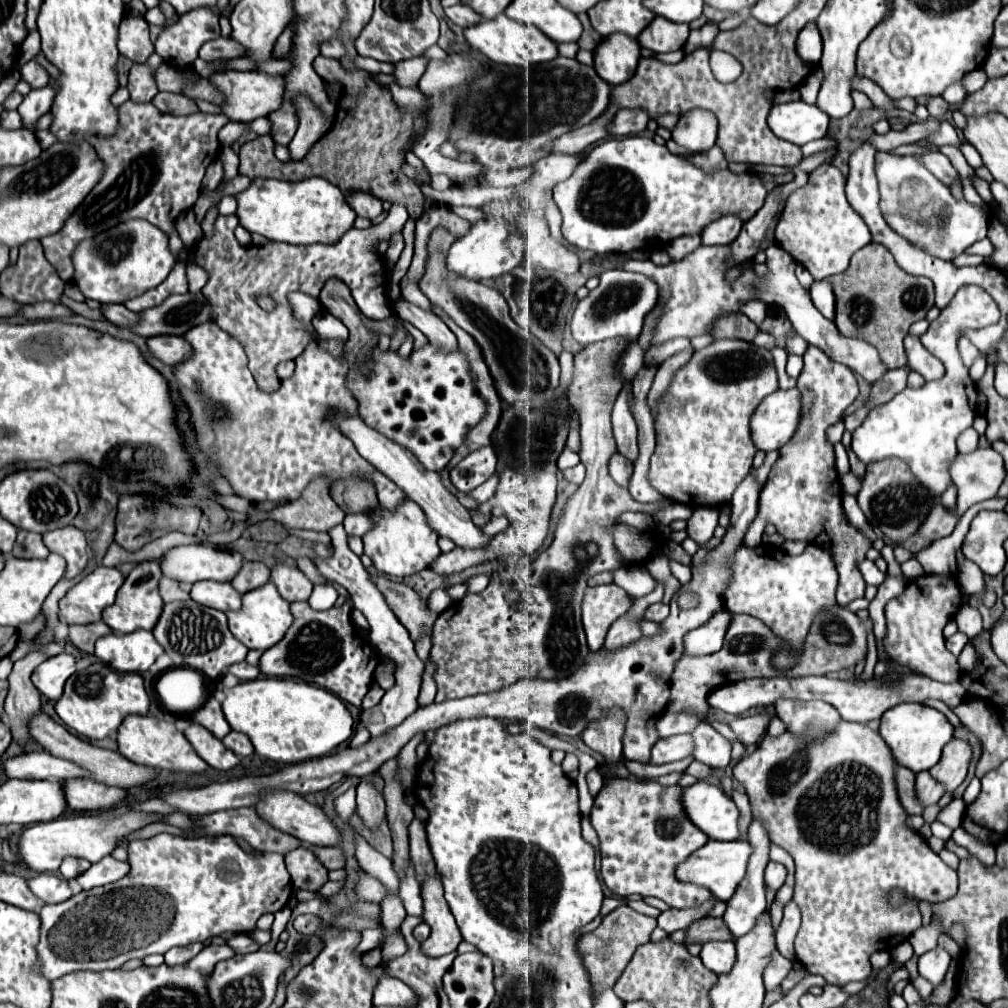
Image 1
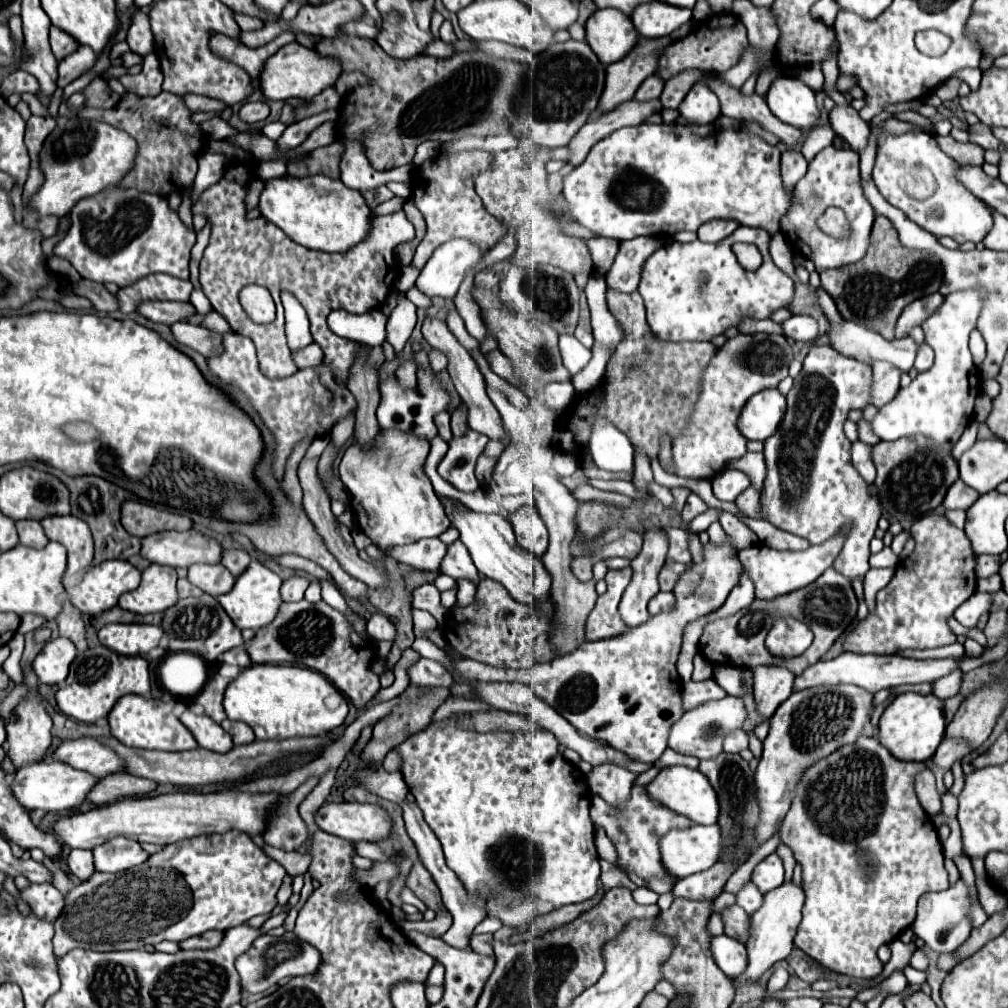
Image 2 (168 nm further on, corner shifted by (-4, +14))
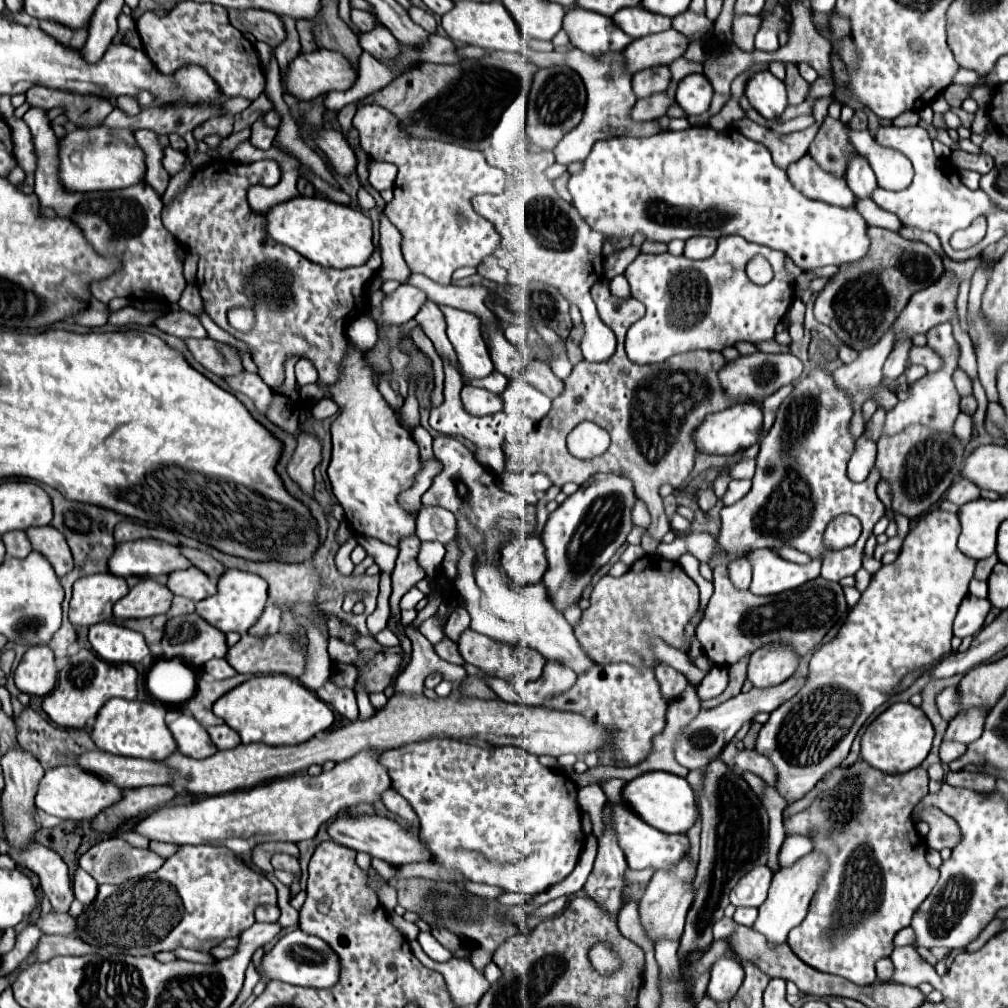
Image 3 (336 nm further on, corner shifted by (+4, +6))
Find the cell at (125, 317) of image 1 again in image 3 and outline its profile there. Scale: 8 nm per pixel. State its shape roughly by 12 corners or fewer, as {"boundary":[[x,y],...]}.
{"boundary":[[185,309],[169,311],[153,325],[169,335],[207,337],[195,315]]}

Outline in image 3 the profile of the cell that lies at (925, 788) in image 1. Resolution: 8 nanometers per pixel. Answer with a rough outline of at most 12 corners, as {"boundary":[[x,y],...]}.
{"boundary":[[981,709],[949,721],[943,741],[973,743],[983,733]]}

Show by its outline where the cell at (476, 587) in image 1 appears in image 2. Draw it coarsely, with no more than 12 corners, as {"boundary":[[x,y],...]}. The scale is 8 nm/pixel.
{"boundary":[[457,581],[457,601],[451,609],[467,607],[475,599],[471,581]]}

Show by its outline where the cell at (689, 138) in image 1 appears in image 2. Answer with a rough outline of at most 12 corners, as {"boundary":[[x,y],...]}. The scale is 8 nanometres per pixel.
{"boundary":[[703,81],[693,83],[679,111],[701,125],[721,115],[719,99]]}

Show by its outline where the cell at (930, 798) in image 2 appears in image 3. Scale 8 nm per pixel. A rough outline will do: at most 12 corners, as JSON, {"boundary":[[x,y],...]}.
{"boundary":[[923,807],[919,821],[929,823],[925,837],[935,851],[959,843],[957,823],[941,809]]}

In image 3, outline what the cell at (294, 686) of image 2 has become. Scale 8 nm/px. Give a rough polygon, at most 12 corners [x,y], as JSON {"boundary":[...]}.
{"boundary":[[255,675],[215,701],[241,743],[303,743],[331,707],[289,675]]}

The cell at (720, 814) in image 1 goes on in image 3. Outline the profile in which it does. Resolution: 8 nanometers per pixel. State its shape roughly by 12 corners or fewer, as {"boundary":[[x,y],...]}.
{"boundary":[[665,771],[625,785],[645,823],[687,833],[699,809],[687,779]]}

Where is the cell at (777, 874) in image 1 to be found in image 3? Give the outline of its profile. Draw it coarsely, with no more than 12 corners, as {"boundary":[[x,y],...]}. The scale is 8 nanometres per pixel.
{"boundary":[[751,869],[731,891],[735,907],[759,907],[773,873]]}

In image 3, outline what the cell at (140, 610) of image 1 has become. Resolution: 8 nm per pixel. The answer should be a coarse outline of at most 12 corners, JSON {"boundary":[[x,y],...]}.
{"boundary":[[141,579],[113,607],[115,619],[167,613],[173,593]]}

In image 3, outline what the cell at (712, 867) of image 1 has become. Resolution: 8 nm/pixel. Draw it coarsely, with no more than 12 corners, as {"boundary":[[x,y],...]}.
{"boundary":[[615,805],[613,823],[631,869],[673,869],[691,849],[687,835],[663,833]]}

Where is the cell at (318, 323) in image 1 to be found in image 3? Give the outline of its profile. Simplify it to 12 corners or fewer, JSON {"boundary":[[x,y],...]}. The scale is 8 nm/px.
{"boundary":[[369,315],[347,325],[347,337],[369,351],[377,343],[377,325]]}

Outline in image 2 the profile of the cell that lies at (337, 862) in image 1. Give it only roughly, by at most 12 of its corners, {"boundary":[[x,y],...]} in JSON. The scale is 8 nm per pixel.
{"boundary":[[355,843],[361,857],[373,861],[387,861],[387,855],[375,843]]}

